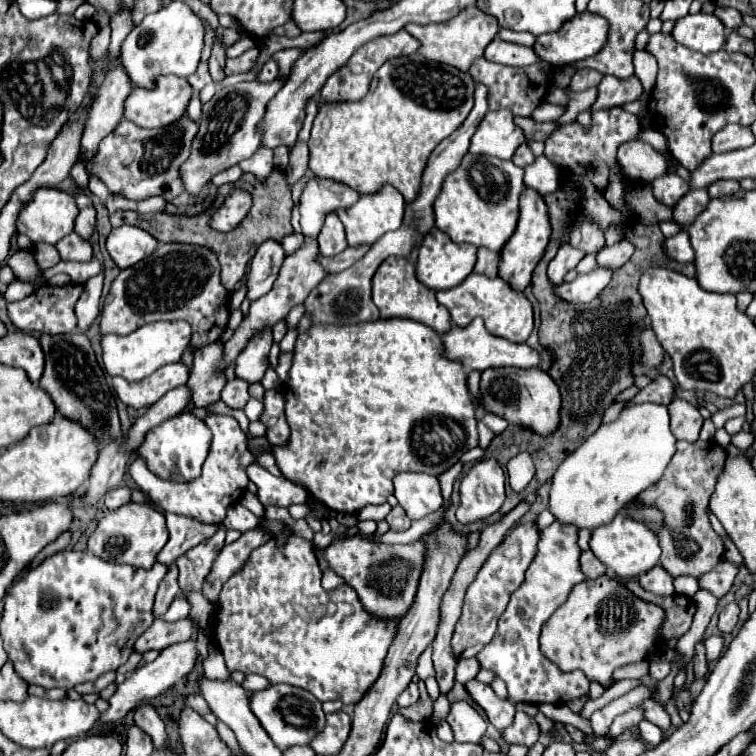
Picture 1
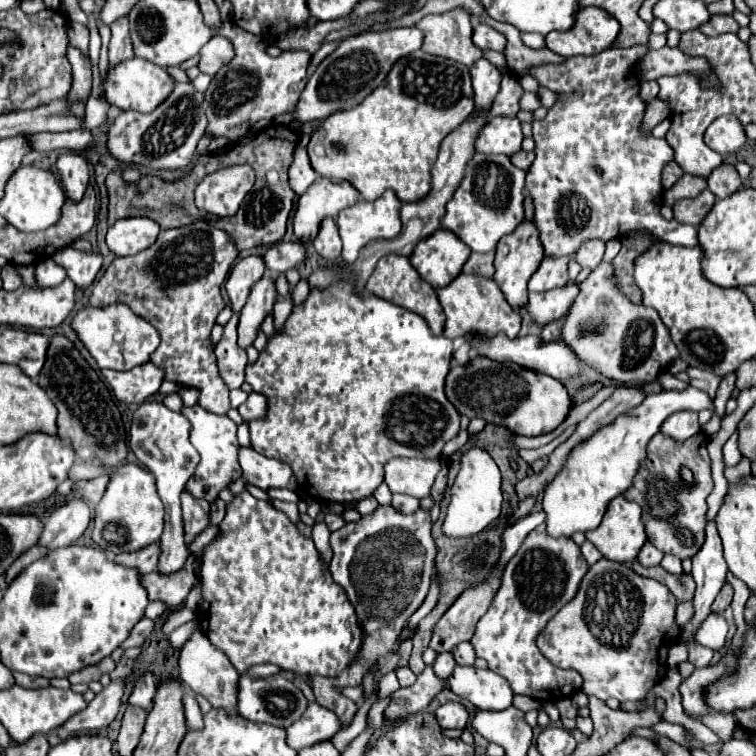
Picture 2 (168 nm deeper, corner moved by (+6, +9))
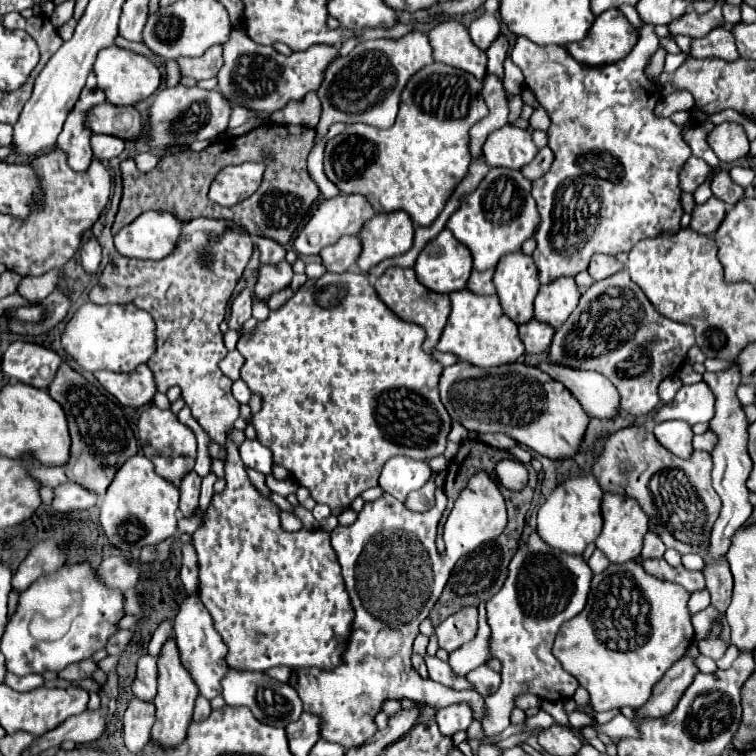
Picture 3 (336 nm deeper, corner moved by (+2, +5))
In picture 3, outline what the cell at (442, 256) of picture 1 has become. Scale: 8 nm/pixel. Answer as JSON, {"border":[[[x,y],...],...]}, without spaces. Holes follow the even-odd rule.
{"border":[[[444,229],[422,249],[414,271],[418,281],[434,293],[460,291],[466,287],[472,271],[470,251],[466,245],[456,241],[448,229]]]}

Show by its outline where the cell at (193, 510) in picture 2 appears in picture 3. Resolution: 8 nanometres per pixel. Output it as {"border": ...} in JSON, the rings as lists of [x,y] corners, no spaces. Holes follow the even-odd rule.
{"border":[[[190,471],[182,477],[180,483],[180,513],[184,517],[192,517],[194,509],[198,507],[198,497],[200,497],[200,477],[196,471]]]}

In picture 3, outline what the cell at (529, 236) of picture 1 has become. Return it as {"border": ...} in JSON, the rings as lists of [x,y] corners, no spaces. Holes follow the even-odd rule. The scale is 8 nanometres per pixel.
{"border":[[[510,253],[502,257],[496,265],[494,285],[504,313],[516,325],[524,325],[534,317],[534,299],[540,285],[532,257],[524,253]]]}

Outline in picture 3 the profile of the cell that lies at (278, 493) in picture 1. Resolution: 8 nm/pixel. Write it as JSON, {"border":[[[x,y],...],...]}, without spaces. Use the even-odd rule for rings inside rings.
{"border":[[[244,439],[240,443],[240,457],[246,467],[252,467],[264,475],[272,473],[272,453],[258,439]]]}

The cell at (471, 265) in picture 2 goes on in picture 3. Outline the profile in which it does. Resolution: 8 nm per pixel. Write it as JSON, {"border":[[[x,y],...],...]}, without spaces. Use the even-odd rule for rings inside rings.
{"border":[[[488,269],[486,273],[472,271],[470,281],[468,281],[468,289],[472,293],[476,293],[476,295],[496,295],[496,289],[494,289],[494,283],[492,283],[492,275],[494,275],[492,269]]]}

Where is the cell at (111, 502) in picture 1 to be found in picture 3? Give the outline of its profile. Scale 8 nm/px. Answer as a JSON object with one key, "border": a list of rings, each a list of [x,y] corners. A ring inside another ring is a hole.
{"border":[[[64,483],[58,485],[54,489],[54,501],[52,507],[56,511],[72,511],[72,509],[90,509],[94,507],[98,501],[98,497],[94,497],[94,493],[82,489],[80,485],[74,483]]]}

